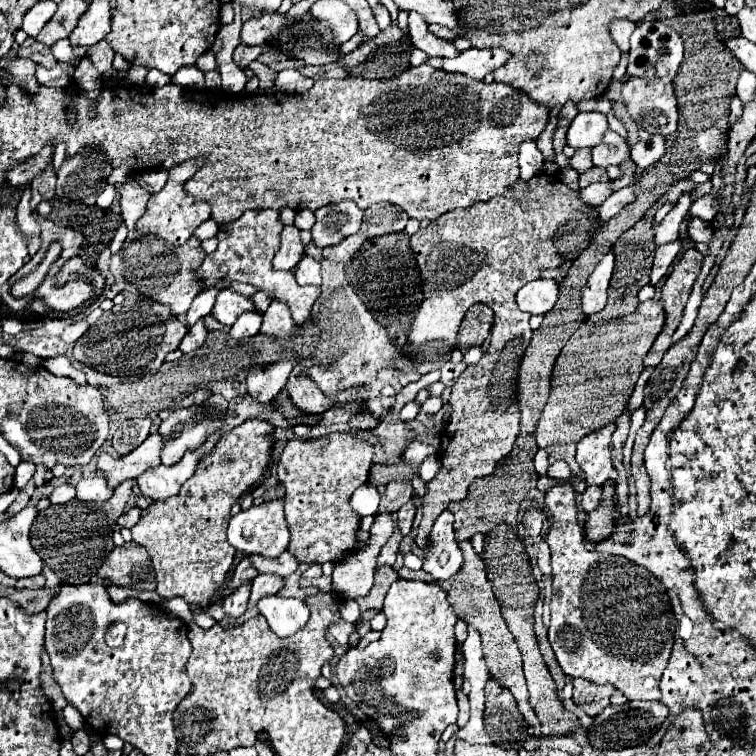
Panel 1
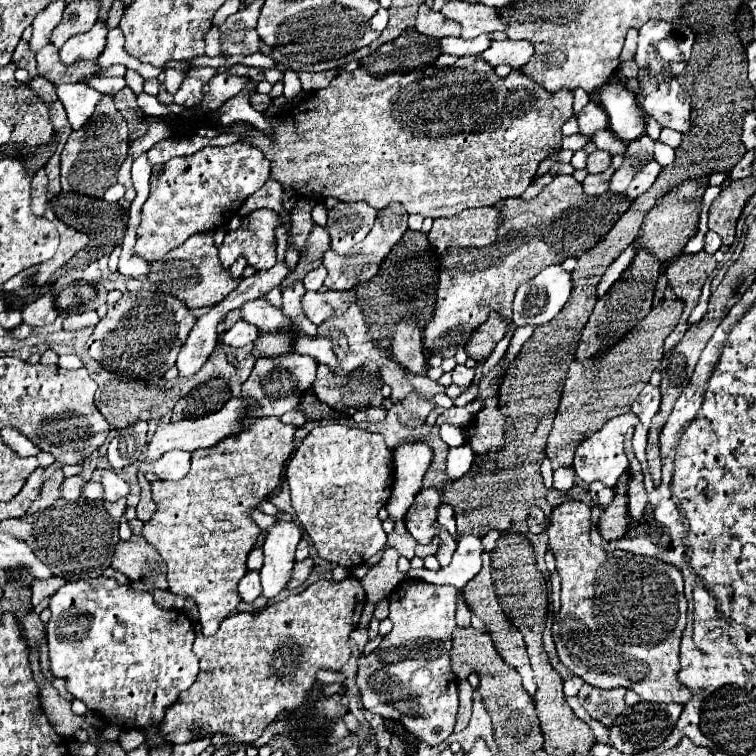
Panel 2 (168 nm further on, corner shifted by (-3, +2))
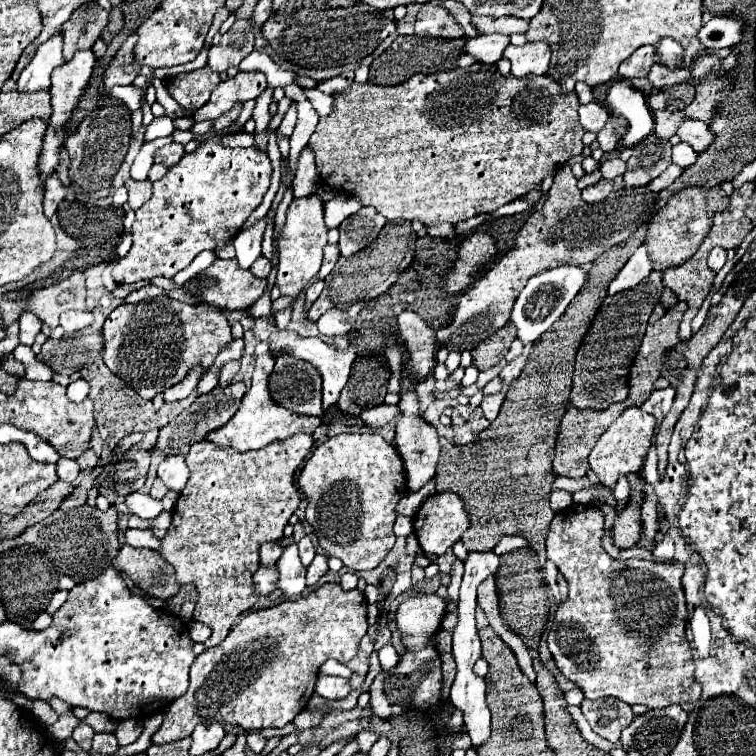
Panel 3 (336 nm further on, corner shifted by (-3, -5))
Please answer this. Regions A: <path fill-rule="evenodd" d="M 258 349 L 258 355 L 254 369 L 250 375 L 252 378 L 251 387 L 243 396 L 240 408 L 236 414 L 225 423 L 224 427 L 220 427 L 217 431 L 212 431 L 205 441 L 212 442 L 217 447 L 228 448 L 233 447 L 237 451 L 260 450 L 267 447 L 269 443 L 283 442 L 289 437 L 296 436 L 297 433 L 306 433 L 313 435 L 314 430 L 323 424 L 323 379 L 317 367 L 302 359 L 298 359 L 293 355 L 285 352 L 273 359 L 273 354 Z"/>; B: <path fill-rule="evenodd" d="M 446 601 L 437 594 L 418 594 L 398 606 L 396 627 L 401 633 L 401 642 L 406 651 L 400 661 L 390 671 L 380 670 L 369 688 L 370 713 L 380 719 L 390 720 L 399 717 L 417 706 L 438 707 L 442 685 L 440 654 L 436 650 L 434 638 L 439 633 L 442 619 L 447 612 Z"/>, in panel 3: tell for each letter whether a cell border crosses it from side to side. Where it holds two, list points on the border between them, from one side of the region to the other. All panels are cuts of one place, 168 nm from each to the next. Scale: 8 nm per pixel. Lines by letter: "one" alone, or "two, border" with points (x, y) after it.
A: two, border (275, 360), (268, 378), (270, 396), (281, 405), (299, 414), (319, 415), (321, 417)
B: one

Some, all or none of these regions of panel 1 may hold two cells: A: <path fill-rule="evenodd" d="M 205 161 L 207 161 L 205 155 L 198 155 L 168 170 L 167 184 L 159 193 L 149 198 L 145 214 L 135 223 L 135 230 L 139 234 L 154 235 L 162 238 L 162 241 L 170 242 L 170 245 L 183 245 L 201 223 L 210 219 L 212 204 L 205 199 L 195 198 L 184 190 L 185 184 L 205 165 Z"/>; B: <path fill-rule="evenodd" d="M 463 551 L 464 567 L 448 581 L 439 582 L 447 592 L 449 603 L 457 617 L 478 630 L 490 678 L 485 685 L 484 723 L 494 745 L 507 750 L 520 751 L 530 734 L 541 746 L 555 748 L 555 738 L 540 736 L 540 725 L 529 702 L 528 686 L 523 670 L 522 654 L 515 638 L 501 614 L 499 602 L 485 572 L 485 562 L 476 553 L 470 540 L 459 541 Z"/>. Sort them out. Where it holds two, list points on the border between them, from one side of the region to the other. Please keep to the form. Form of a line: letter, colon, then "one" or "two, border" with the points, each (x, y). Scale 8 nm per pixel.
A: one
B: two, border (490, 677), (494, 677), (512, 693), (517, 709), (531, 733)

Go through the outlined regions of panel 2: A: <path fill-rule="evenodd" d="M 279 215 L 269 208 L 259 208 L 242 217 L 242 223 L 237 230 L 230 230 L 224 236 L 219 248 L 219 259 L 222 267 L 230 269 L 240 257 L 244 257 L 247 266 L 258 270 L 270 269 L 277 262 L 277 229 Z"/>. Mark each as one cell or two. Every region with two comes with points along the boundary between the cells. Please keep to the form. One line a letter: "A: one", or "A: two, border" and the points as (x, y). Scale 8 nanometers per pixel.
A: one

